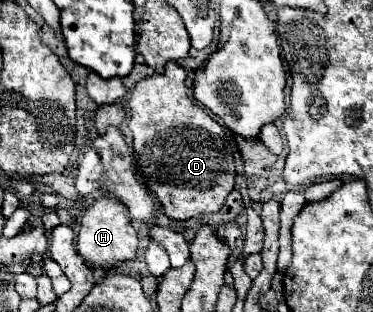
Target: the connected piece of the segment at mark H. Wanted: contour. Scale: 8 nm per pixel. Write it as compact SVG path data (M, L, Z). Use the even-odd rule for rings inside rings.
M98 198L82 216L82 226L78 232L78 254L84 262L94 268L112 270L114 266L134 260L138 252L138 236L130 224L124 206L116 198Z

